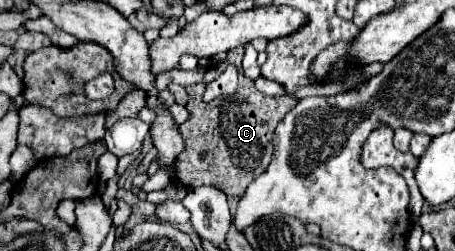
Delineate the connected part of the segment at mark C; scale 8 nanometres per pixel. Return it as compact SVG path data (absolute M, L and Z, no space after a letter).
M238 67L240 85L234 95L216 97L210 103L202 101L202 91L198 85L188 87L190 101L186 105L190 117L186 123L178 125L184 139L184 151L174 161L174 175L184 187L210 185L224 191L228 197L242 197L246 187L262 175L274 153L272 135L276 125L296 107L296 99L288 95L268 97L256 91L254 81L244 75Z

